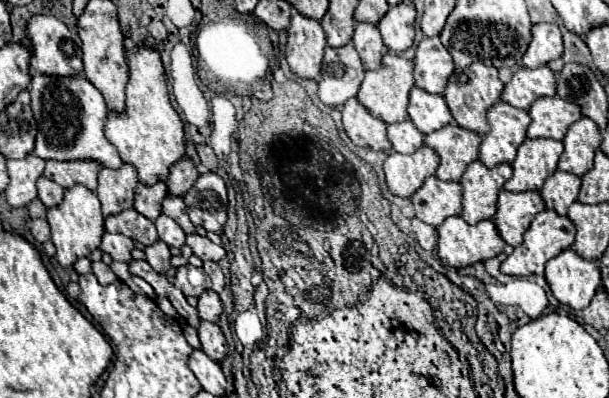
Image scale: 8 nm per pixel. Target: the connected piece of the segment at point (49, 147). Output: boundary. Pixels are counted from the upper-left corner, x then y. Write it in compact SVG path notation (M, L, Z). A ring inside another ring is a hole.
M32 75L30 81L32 95L32 113L38 125L34 155L42 159L94 159L104 167L118 169L122 159L116 147L104 135L104 119L108 115L108 107L104 103L102 93L80 75L70 77L54 77L54 75Z

